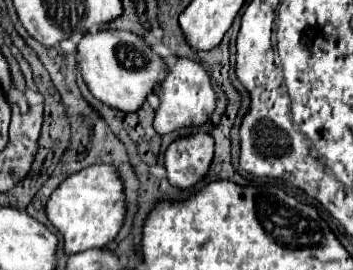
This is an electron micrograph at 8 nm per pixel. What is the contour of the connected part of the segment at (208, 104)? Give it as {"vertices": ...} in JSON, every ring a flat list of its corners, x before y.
{"vertices":[[177,57,175,63,167,65,167,75,159,85,159,107,155,111,155,119,153,119,153,127,159,135,171,133,179,127,187,127,187,125,201,125,209,119,209,115,215,109,215,93,211,89,211,81,209,75,205,73,205,69,197,63,193,63,191,59,185,57]]}

